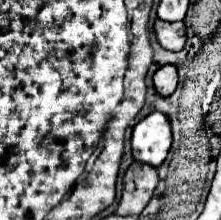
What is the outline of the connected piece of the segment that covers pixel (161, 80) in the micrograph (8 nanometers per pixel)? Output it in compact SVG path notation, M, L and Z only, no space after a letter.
M164 65L154 73L154 87L158 91L158 95L172 95L174 89L178 85L178 71L174 65Z

